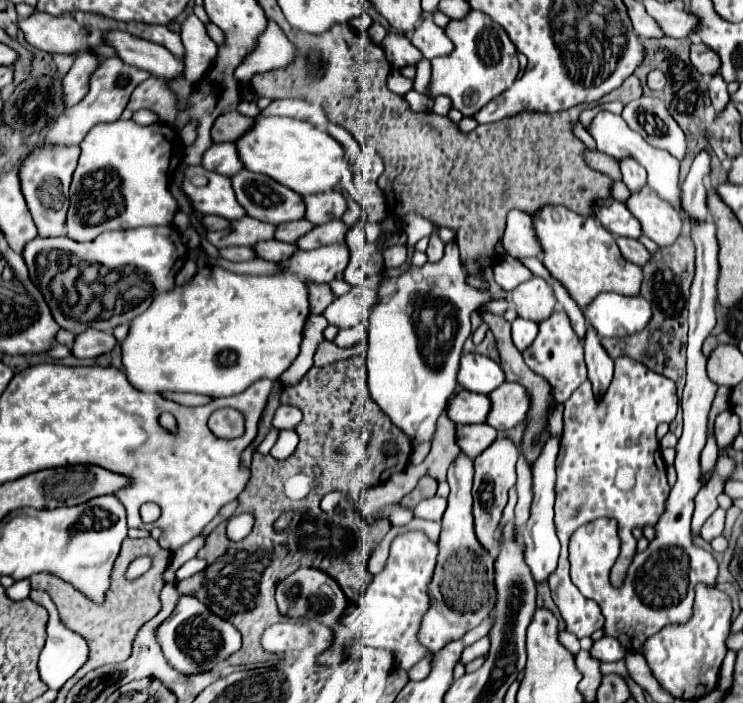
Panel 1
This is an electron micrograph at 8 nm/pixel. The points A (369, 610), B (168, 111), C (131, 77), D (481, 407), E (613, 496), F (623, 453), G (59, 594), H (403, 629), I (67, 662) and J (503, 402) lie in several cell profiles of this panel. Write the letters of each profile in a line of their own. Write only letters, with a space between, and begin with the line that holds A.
A H
B
C
D
E F
G
I
J

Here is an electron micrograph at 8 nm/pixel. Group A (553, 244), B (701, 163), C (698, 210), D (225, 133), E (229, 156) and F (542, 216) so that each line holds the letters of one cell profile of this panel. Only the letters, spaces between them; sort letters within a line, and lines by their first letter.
A F
B C
D
E

